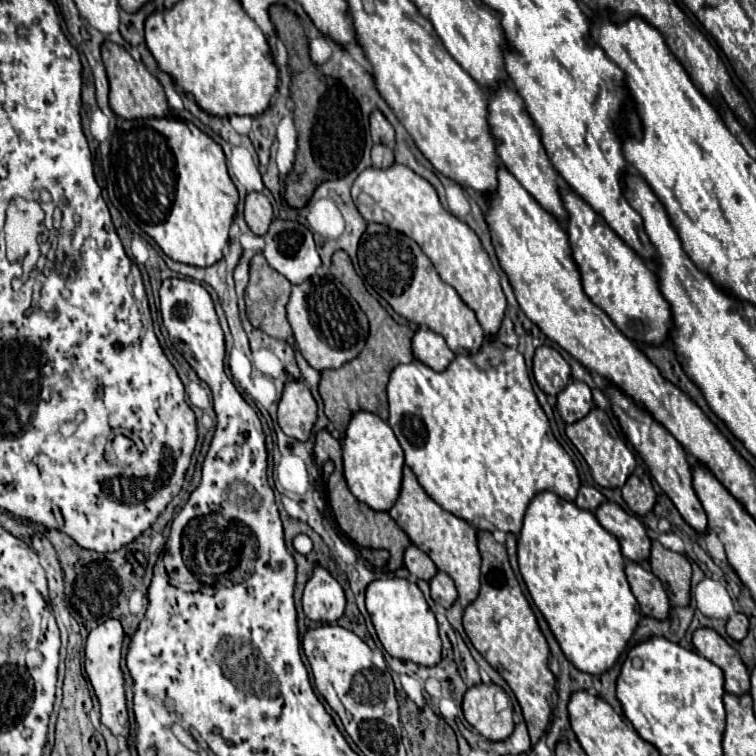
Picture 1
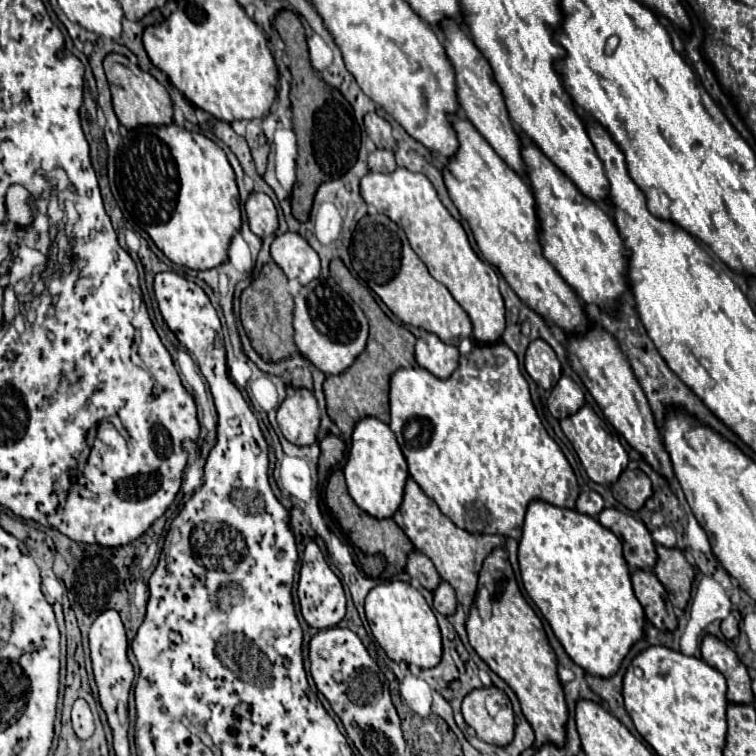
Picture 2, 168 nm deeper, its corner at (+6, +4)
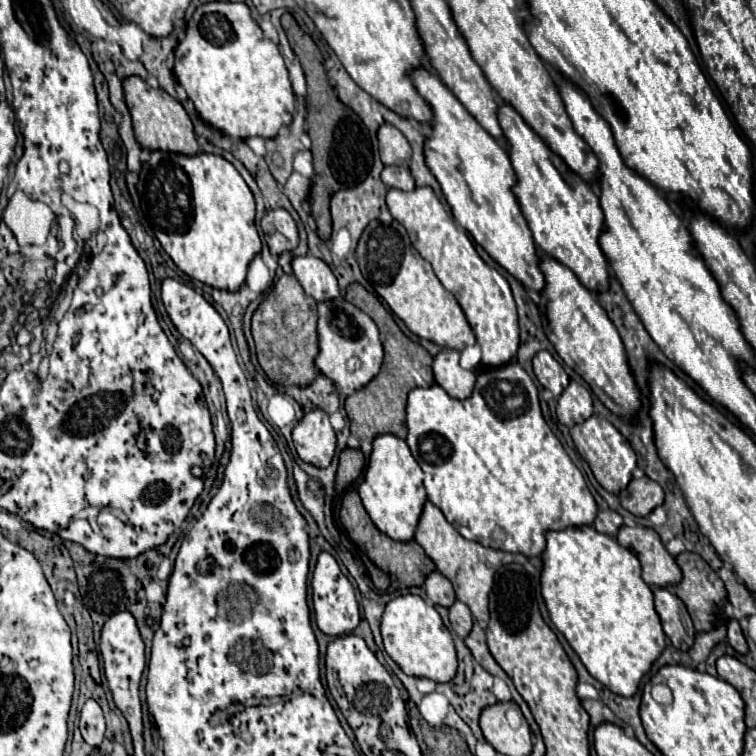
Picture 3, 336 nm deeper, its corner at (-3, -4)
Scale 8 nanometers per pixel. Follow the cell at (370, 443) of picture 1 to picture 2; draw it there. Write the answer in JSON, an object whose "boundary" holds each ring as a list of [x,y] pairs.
{"boundary":[[[361,418],[351,436],[351,450],[343,468],[347,488],[355,504],[375,518],[391,518],[401,504],[403,484],[409,476],[407,462],[391,428],[377,418]]]}

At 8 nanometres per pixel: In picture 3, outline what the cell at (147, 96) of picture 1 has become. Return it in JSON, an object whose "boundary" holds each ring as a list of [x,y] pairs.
{"boundary":[[[130,76],[124,80],[124,96],[126,104],[134,122],[134,132],[136,140],[140,142],[142,148],[146,150],[164,150],[164,152],[174,152],[174,154],[186,154],[194,156],[198,154],[198,142],[194,134],[194,126],[182,108],[178,100],[168,96],[164,90],[154,90],[150,88],[142,78]]]}

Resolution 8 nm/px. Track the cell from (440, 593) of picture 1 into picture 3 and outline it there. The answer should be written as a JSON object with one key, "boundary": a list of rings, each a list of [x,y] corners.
{"boundary":[[[456,600],[452,604],[452,608],[450,608],[450,624],[452,624],[452,630],[460,638],[466,638],[470,634],[470,630],[472,630],[472,612],[464,602]]]}

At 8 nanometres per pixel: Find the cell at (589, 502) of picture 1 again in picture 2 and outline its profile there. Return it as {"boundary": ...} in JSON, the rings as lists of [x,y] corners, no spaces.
{"boundary":[[[581,492],[577,498],[577,510],[597,518],[597,514],[603,510],[603,498],[597,492]]]}

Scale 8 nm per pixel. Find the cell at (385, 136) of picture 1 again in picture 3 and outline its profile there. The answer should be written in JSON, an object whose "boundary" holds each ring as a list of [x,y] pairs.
{"boundary":[[[390,124],[380,126],[378,130],[380,140],[380,160],[384,166],[402,166],[406,160],[410,160],[412,150],[406,138],[400,130],[392,128]]]}

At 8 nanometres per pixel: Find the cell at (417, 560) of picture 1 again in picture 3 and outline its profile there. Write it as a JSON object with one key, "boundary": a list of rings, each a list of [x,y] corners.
{"boundary":[[[432,572],[432,576],[428,576],[428,580],[424,582],[424,588],[426,588],[426,596],[432,604],[450,608],[456,602],[454,588],[452,588],[450,580],[444,578],[440,572]]]}

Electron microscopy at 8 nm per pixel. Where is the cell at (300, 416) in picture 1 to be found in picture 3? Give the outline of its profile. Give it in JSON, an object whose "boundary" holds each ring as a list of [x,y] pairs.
{"boundary":[[[324,410],[308,412],[292,430],[294,446],[298,456],[316,466],[330,466],[336,454],[336,434],[328,422],[328,414]]]}

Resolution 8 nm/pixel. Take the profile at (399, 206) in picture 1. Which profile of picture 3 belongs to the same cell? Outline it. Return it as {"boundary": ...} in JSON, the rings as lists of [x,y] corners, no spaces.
{"boundary":[[[422,186],[414,192],[390,188],[386,194],[386,204],[390,208],[390,214],[406,228],[414,248],[424,260],[432,264],[434,274],[438,276],[442,286],[454,294],[460,308],[464,310],[468,324],[476,334],[476,344],[482,352],[481,366],[478,369],[498,368],[508,364],[516,356],[516,350],[520,346],[520,328],[516,304],[506,278],[478,256],[468,234],[456,224],[454,216],[444,210],[432,188]]]}

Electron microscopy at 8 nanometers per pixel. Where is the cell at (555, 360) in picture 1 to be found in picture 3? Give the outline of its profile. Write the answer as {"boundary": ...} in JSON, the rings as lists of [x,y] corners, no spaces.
{"boundary":[[[540,350],[534,360],[534,374],[538,378],[538,382],[552,390],[554,396],[560,396],[560,392],[568,386],[568,374],[564,372],[564,368],[558,364],[558,360],[554,360],[554,356],[548,350]]]}

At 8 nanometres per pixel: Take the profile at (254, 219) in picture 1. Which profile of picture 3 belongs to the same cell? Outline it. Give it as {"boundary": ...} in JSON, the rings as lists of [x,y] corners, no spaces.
{"boundary":[[[268,210],[262,218],[262,230],[266,236],[266,244],[274,258],[278,258],[282,252],[292,252],[298,246],[298,228],[294,218],[278,210]]]}

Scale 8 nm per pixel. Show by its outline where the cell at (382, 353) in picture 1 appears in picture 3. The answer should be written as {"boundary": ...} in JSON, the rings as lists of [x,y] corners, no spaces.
{"boundary":[[[350,284],[346,290],[346,300],[366,312],[378,326],[380,330],[380,340],[384,344],[384,364],[380,374],[368,382],[362,390],[354,392],[352,396],[346,398],[346,414],[350,418],[350,430],[352,436],[360,440],[360,450],[368,458],[372,452],[372,442],[380,434],[394,434],[398,438],[406,438],[406,398],[408,392],[414,388],[430,388],[434,386],[434,376],[432,376],[432,356],[416,342],[412,342],[404,332],[398,328],[398,324],[392,320],[392,314],[382,306],[382,302],[370,294],[364,286],[360,284]]]}

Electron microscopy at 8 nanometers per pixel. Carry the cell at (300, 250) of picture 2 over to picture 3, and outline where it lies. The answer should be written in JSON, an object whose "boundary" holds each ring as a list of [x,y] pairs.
{"boundary":[[[298,256],[292,260],[294,276],[298,278],[300,286],[308,296],[312,296],[316,302],[334,300],[340,296],[340,288],[336,282],[336,276],[332,274],[330,266],[322,262],[316,256]]]}

